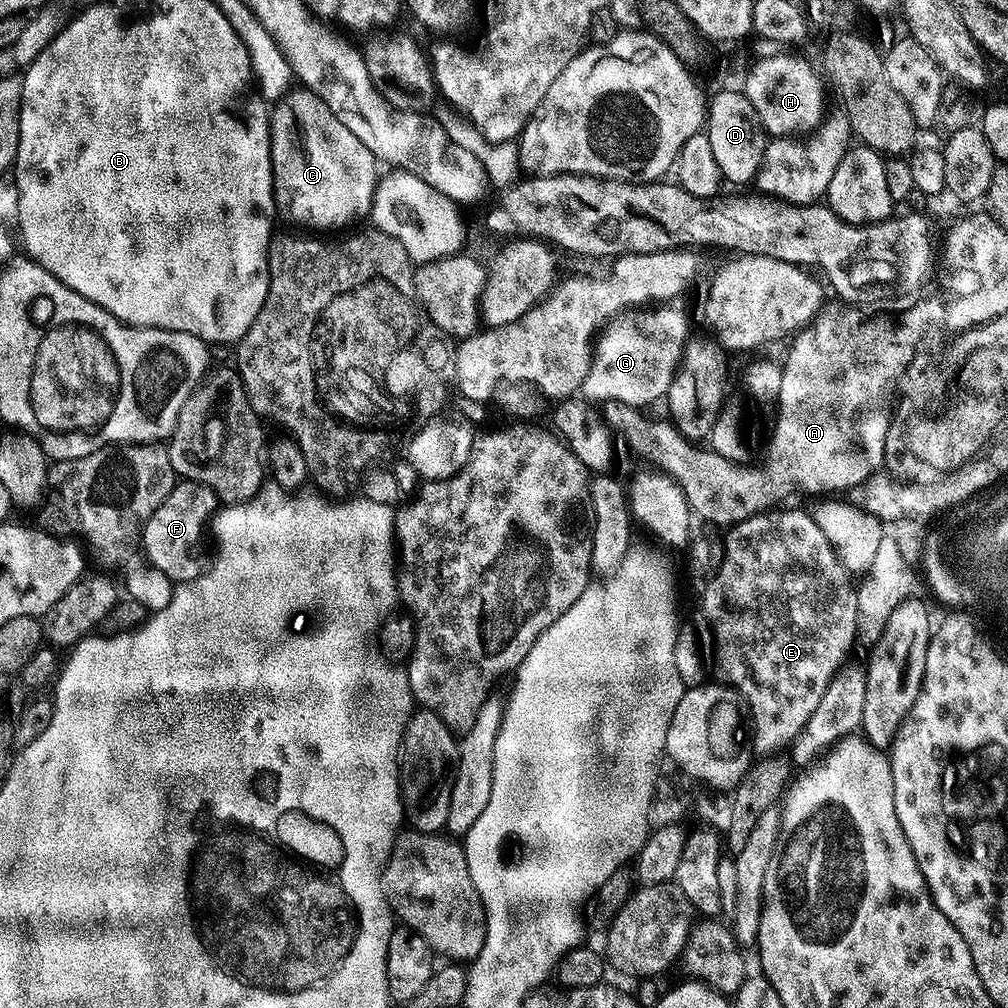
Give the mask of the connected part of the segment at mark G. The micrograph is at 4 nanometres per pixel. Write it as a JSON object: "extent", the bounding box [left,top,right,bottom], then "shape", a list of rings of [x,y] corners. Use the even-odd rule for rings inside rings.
{"extent":[581,304,682,408],"shape":[[[668,304],[630,310],[609,321],[595,343],[591,368],[583,380],[581,395],[590,402],[618,400],[625,402],[626,405],[643,408],[649,407],[648,404],[658,400],[663,401],[668,395],[670,382],[676,375],[676,371],[670,364],[670,346],[674,346],[674,338],[678,338],[680,330],[682,330],[680,326],[674,328],[672,324],[672,309]]]}

